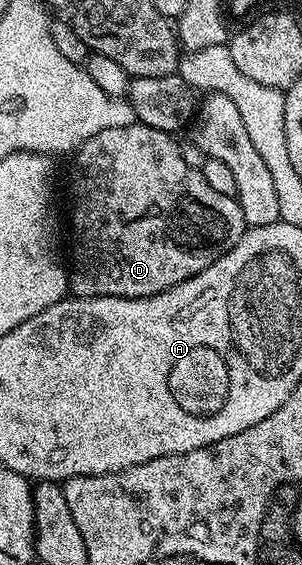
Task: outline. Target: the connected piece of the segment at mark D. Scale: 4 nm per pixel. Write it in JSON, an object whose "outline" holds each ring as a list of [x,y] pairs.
{"outline":[[[138,122],[129,126],[121,126],[113,130],[101,130],[93,134],[86,142],[76,148],[73,153],[75,169],[71,172],[71,264],[69,260],[69,292],[75,298],[101,298],[112,296],[113,298],[145,298],[156,296],[208,268],[213,262],[217,262],[242,238],[248,227],[242,216],[241,206],[235,196],[217,194],[209,182],[205,182],[202,171],[198,167],[187,164],[182,157],[182,147],[175,145],[176,137],[170,132],[162,132]]]}

